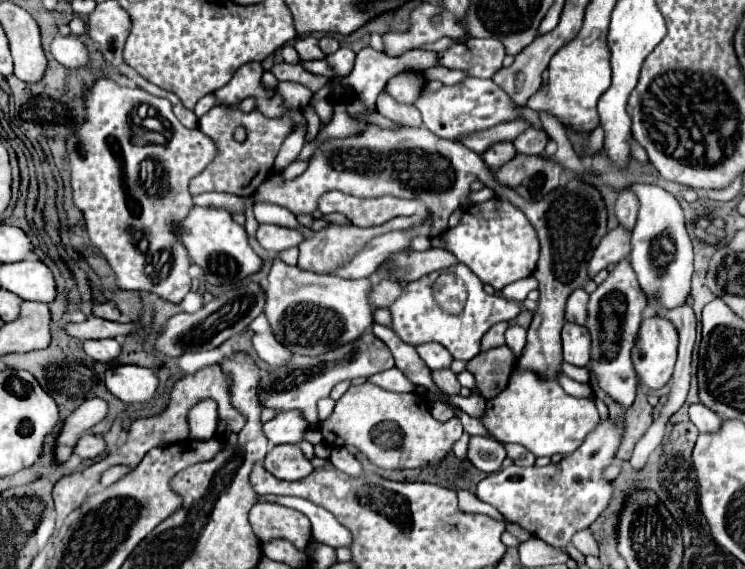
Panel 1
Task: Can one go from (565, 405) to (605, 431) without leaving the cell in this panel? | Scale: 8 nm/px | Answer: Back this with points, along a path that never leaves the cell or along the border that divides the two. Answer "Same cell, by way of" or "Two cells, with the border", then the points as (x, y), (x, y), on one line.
Two cells, with the border (564, 456), (573, 453), (573, 451), (576, 451), (581, 446), (585, 437), (588, 437), (588, 434), (593, 432), (594, 426), (599, 424), (600, 419)

